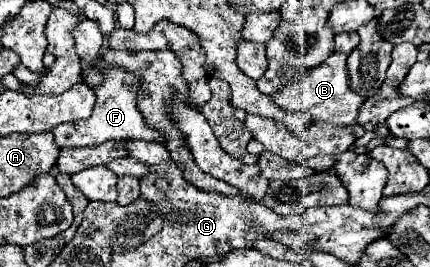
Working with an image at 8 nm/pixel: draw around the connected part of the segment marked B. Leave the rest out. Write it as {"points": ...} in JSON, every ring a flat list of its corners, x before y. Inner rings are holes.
{"points":[[332,53,320,67,310,71,304,79,294,79,294,71,288,69,284,73,284,87,272,95,272,101,282,107,284,111,308,111,312,113,314,121,330,123,330,125,350,125,354,127,356,137,364,135,364,129,356,123,356,115,364,99,350,89,350,77,346,69,344,53]]}

